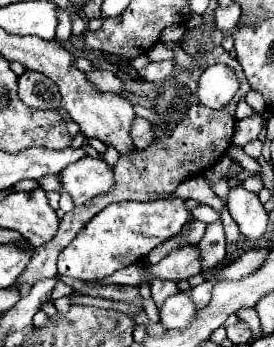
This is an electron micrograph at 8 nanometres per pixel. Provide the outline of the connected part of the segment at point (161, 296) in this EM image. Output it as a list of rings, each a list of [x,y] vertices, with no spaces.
[[[157,277],[151,279],[151,297],[153,297],[157,309],[161,309],[163,301],[167,297],[171,297],[173,293],[177,293],[177,291],[179,291],[179,287],[173,281],[163,281],[163,279],[157,279]]]

